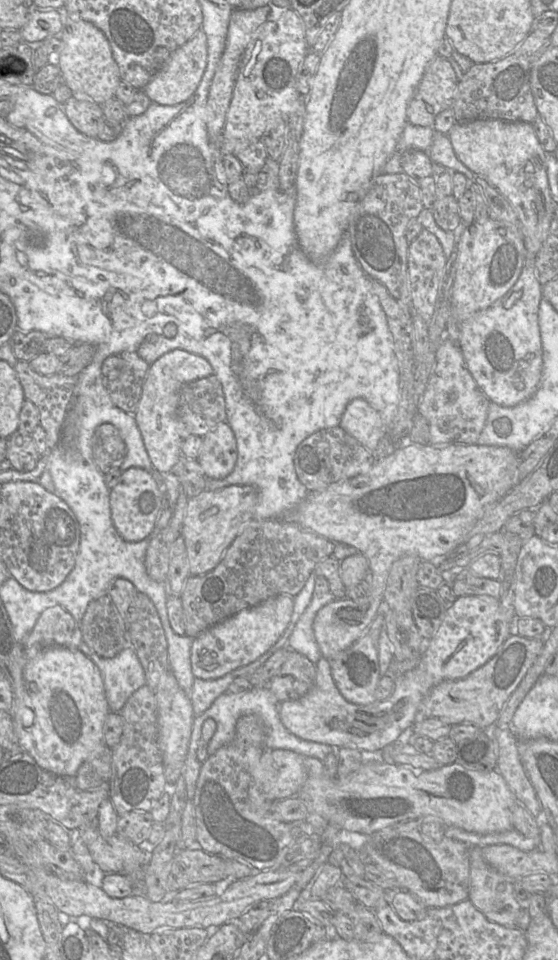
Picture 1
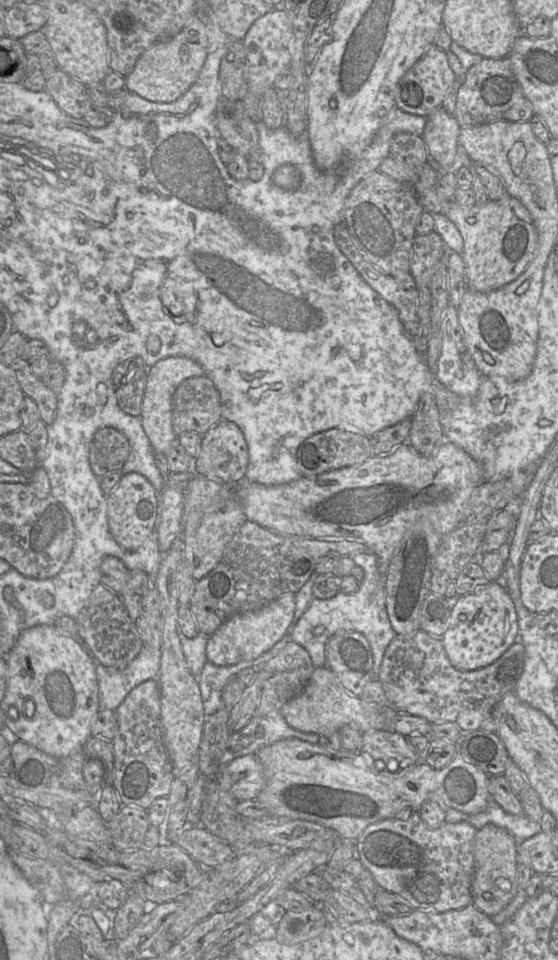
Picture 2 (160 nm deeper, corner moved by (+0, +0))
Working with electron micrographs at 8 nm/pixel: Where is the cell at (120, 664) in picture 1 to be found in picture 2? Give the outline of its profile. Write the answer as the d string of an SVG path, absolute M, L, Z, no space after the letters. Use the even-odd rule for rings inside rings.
M78 639L78 643L95 667L99 711L115 711L133 688L147 680L156 680L158 677L160 649L143 645L139 654L124 669L107 669L93 655L85 642Z

